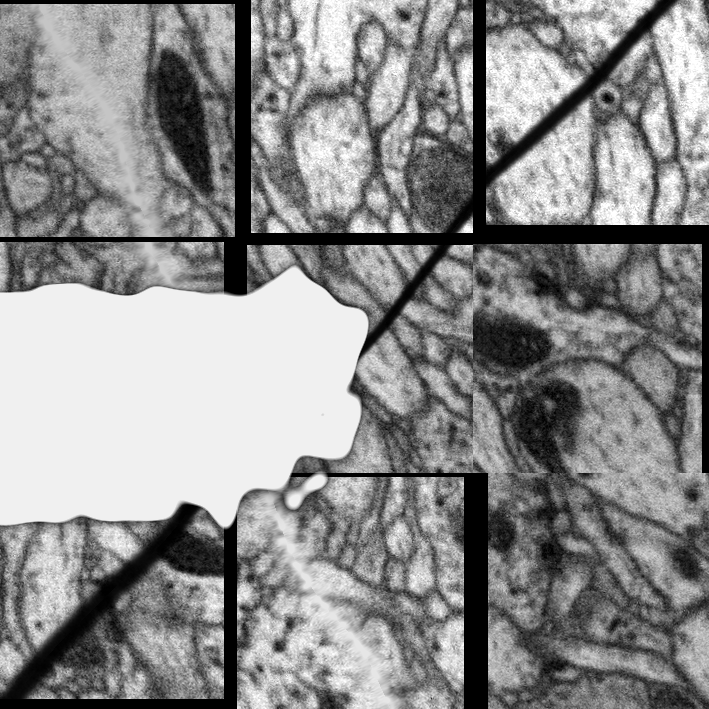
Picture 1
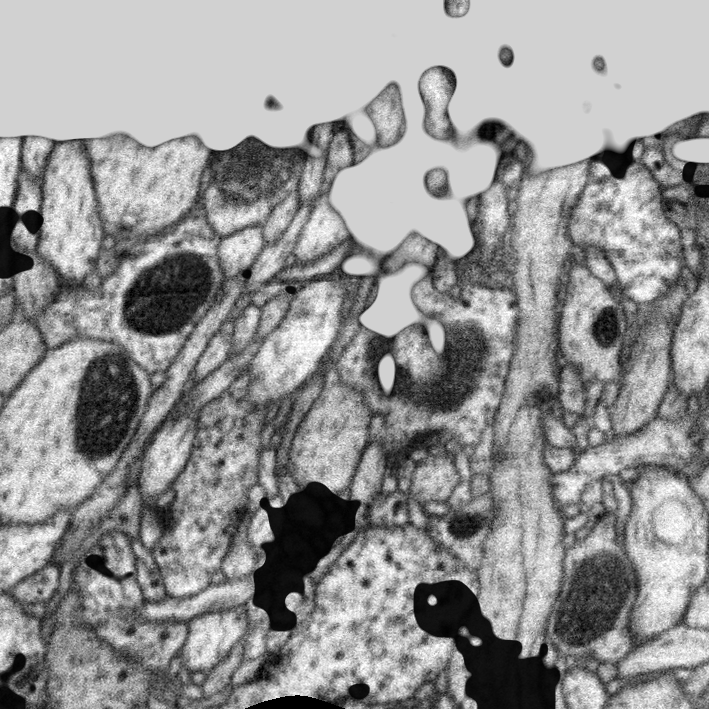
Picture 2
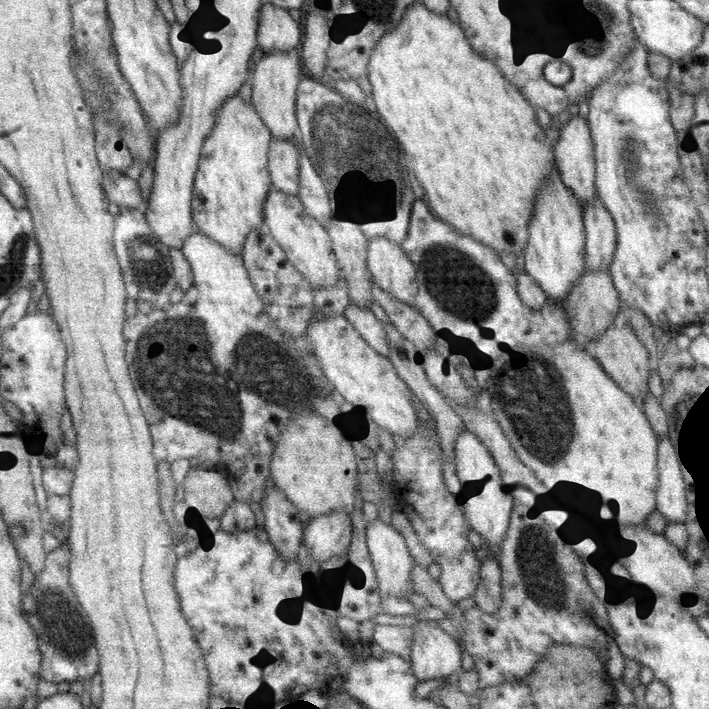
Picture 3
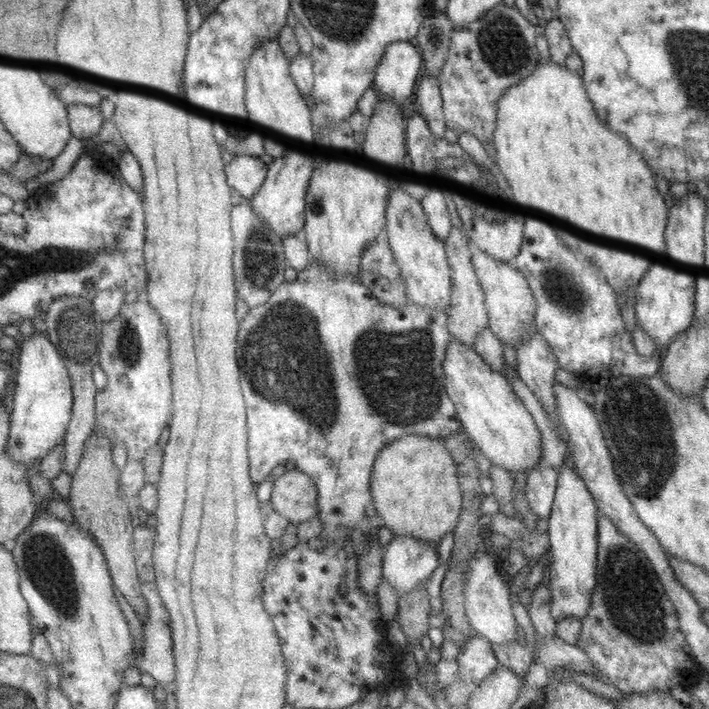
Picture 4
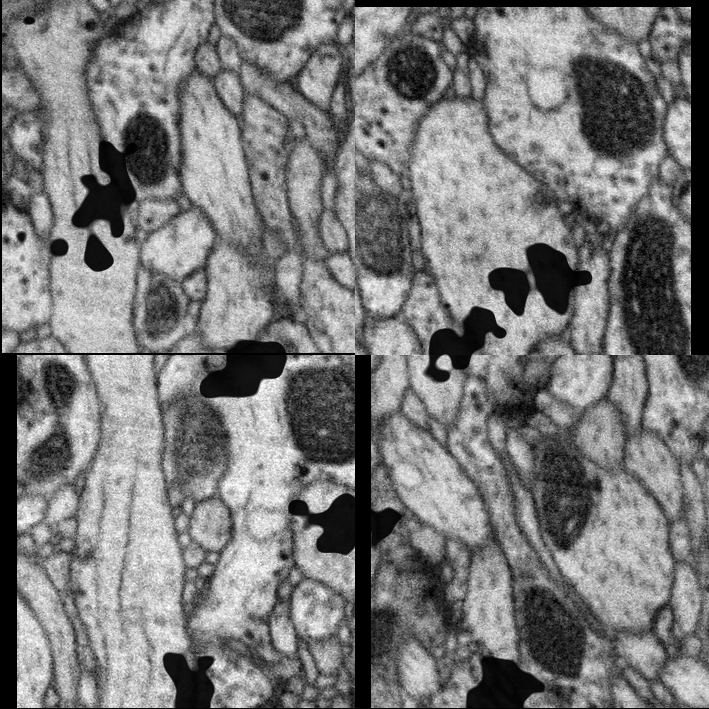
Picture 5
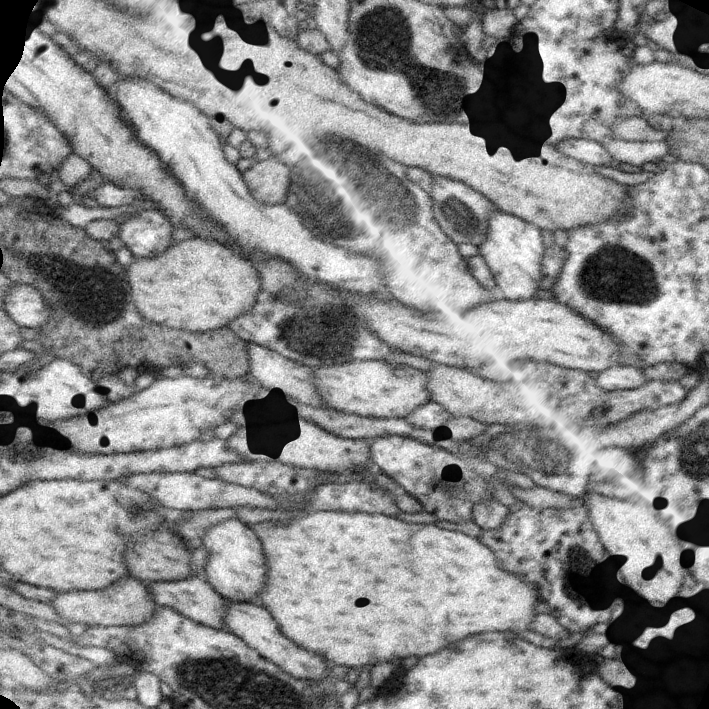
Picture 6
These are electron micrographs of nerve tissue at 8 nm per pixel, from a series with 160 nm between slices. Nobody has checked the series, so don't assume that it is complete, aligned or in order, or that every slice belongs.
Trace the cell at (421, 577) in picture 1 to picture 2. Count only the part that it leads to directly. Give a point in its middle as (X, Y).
(241, 560)

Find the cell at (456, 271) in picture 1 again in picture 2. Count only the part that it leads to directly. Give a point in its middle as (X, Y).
(237, 252)

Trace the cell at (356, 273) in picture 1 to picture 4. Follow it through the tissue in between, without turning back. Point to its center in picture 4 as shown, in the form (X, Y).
(423, 263)

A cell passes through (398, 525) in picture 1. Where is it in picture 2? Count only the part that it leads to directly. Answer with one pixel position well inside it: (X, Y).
(265, 529)

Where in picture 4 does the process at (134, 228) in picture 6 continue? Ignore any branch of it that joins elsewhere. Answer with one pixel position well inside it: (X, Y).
(407, 563)

